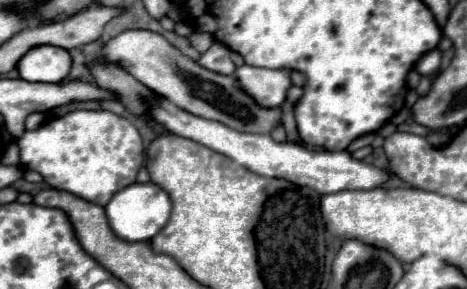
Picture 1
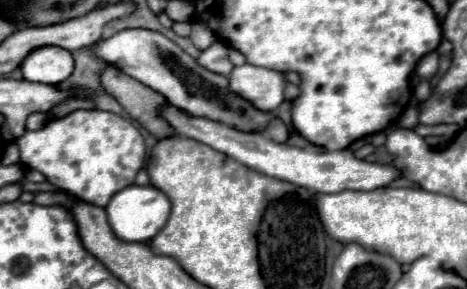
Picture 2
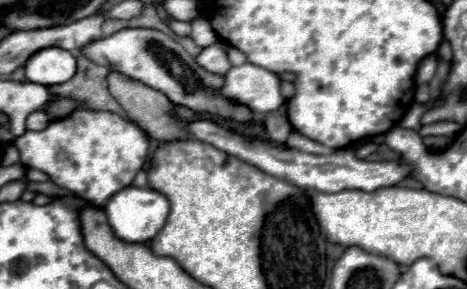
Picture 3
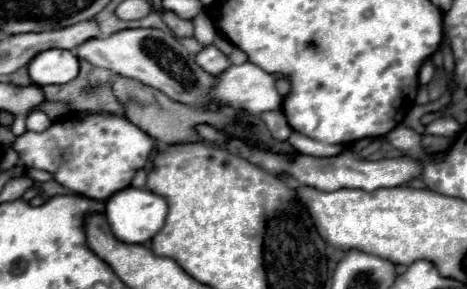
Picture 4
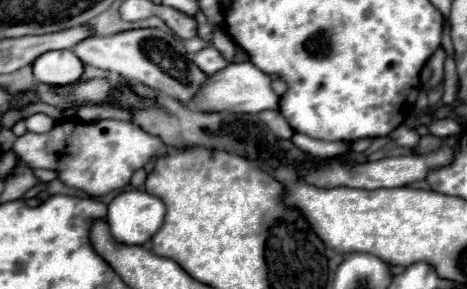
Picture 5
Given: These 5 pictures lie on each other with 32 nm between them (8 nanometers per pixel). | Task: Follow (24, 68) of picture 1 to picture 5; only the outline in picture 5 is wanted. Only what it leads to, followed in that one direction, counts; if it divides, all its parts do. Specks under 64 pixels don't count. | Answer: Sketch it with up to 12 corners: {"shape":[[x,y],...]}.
{"shape":[[50,50],[32,62],[38,82],[64,86],[82,76],[72,50]]}

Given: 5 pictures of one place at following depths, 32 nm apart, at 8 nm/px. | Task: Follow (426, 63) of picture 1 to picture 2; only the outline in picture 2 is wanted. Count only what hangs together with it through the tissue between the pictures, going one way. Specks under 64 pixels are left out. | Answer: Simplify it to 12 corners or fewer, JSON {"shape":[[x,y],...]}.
{"shape":[[438,52],[426,54],[418,66],[418,78],[432,78],[438,70]]}

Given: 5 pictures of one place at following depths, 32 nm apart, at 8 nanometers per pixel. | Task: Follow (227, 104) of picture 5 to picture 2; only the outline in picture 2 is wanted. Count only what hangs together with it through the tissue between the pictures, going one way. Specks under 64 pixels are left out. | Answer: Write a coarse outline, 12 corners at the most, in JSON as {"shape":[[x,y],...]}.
{"shape":[[244,64],[230,72],[232,88],[256,108],[284,102],[284,72]]}

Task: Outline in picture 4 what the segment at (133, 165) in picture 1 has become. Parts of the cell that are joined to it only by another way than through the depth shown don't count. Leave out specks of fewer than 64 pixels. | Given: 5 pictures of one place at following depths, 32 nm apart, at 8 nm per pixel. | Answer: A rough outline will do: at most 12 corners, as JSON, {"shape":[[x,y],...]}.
{"shape":[[74,114],[12,146],[90,200],[130,186],[154,140],[122,116]]}

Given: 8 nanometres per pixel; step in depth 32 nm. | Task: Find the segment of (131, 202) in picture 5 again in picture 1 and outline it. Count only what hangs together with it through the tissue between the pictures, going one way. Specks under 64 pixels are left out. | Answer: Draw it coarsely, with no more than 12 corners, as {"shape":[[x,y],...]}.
{"shape":[[136,182],[106,206],[110,228],[148,242],[172,202],[154,182]]}

